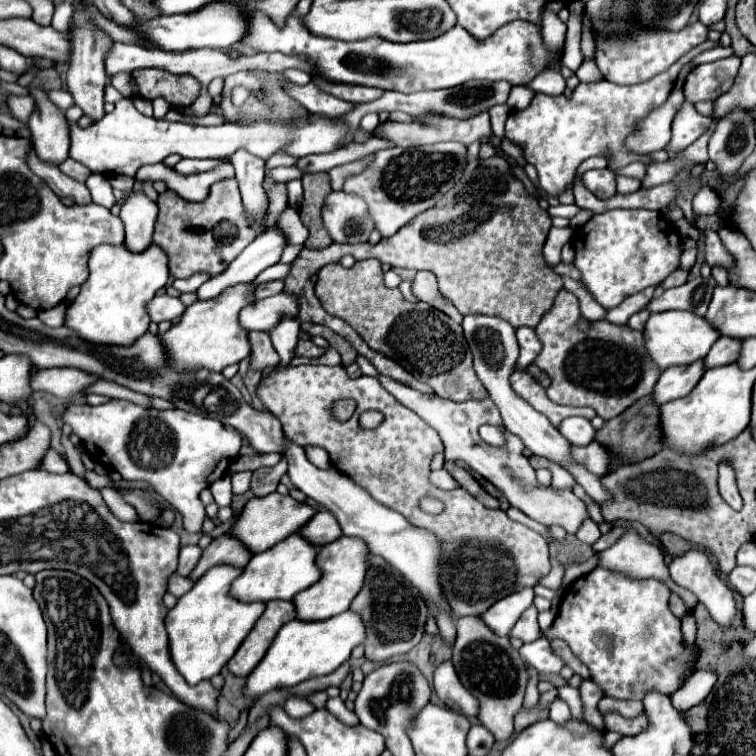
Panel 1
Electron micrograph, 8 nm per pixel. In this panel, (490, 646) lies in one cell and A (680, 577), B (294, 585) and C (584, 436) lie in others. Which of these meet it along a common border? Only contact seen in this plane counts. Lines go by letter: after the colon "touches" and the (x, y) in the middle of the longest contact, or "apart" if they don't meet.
A: apart
B: apart
C: apart

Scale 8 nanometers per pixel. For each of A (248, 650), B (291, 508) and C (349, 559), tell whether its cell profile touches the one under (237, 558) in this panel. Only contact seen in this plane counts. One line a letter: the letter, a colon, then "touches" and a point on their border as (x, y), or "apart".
A: apart
B: touches (241, 543)
C: apart

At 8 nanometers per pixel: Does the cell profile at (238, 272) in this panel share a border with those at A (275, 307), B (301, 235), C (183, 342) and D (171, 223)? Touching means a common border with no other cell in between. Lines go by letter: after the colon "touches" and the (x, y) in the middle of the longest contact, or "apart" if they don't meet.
A: apart
B: touches (282, 233)
C: touches (224, 289)
D: touches (237, 255)

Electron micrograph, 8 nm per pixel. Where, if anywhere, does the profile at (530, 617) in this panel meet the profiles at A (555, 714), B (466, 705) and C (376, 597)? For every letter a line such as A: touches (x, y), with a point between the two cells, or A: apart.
A: apart
B: apart
C: apart

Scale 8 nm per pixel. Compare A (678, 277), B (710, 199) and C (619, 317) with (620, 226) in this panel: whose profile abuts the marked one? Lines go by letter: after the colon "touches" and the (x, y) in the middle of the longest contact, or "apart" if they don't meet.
A: touches (668, 275)
B: apart
C: touches (628, 296)

